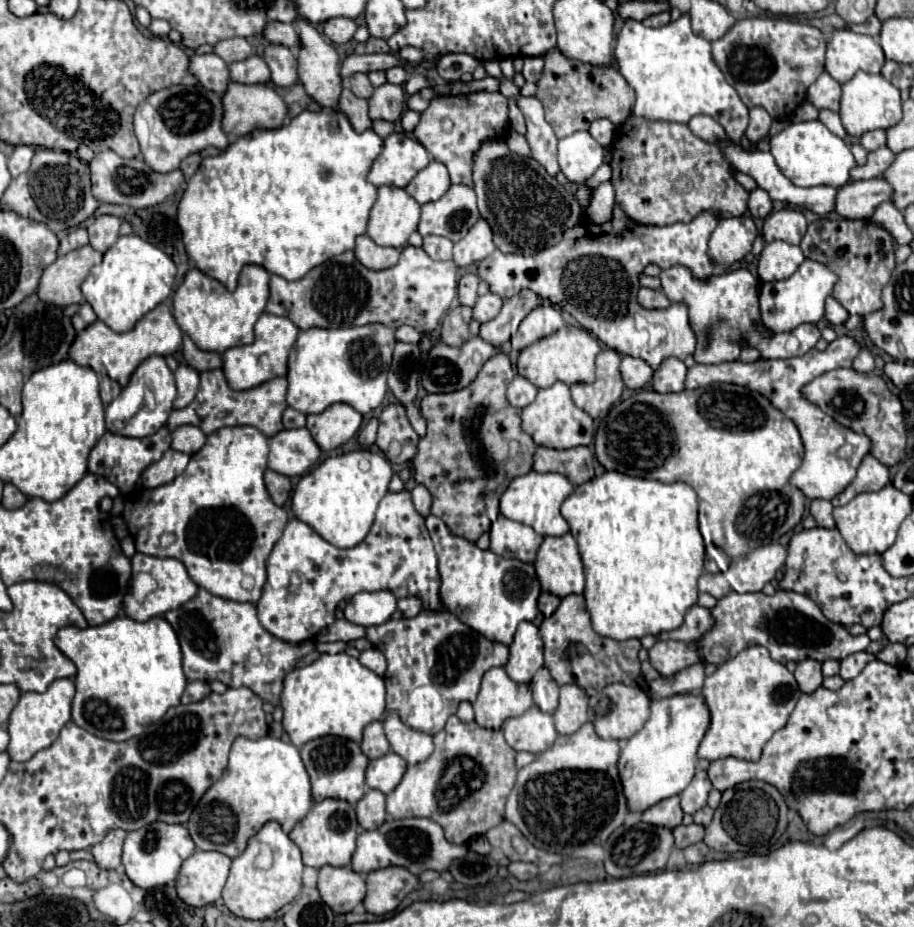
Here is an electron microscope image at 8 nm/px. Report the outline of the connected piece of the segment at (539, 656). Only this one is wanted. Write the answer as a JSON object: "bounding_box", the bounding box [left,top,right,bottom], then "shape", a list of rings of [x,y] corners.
{"bounding_box":[504,622,544,684],"shape":[[[522,622],[510,646],[510,660],[504,666],[514,682],[528,684],[538,668],[544,666],[544,644],[532,622]]]}

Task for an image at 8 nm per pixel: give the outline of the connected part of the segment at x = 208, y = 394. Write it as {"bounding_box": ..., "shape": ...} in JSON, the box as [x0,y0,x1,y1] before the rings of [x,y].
{"bounding_box":[168,370,288,436],"shape":[[[210,370],[200,374],[200,388],[192,404],[188,404],[182,410],[172,410],[168,418],[168,428],[174,430],[182,424],[198,426],[204,434],[210,434],[224,426],[256,426],[264,436],[278,434],[282,426],[282,412],[288,408],[286,404],[286,378],[272,378],[252,390],[232,390],[224,378],[222,370]]]}

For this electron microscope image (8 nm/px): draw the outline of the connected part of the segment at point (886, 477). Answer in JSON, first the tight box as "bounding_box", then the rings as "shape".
{"bounding_box":[832,456,890,506],"shape":[[[866,456],[858,468],[856,478],[852,480],[852,484],[838,494],[832,504],[834,506],[844,506],[848,504],[854,496],[862,494],[862,492],[876,492],[882,490],[886,484],[890,484],[890,468],[884,466],[882,462],[878,462],[874,456]]]}

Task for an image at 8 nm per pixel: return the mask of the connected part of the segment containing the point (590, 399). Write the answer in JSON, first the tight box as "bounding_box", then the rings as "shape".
{"bounding_box":[572,348,624,418],"shape":[[[604,348],[596,358],[596,380],[592,384],[572,384],[574,404],[592,418],[604,418],[624,390],[618,366],[620,354]]]}

